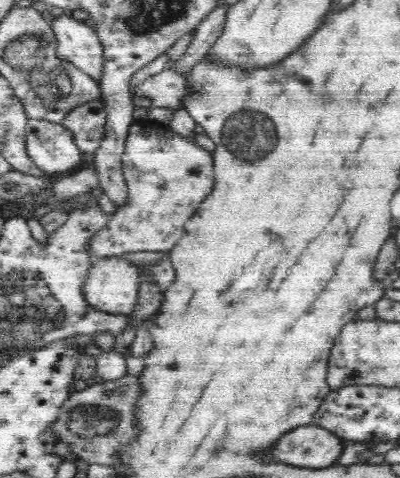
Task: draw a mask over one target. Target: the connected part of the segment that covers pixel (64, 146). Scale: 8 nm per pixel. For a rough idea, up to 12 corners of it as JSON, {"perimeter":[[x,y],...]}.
{"perimeter":[[29,118],[29,158],[52,175],[81,153],[61,124]]}

